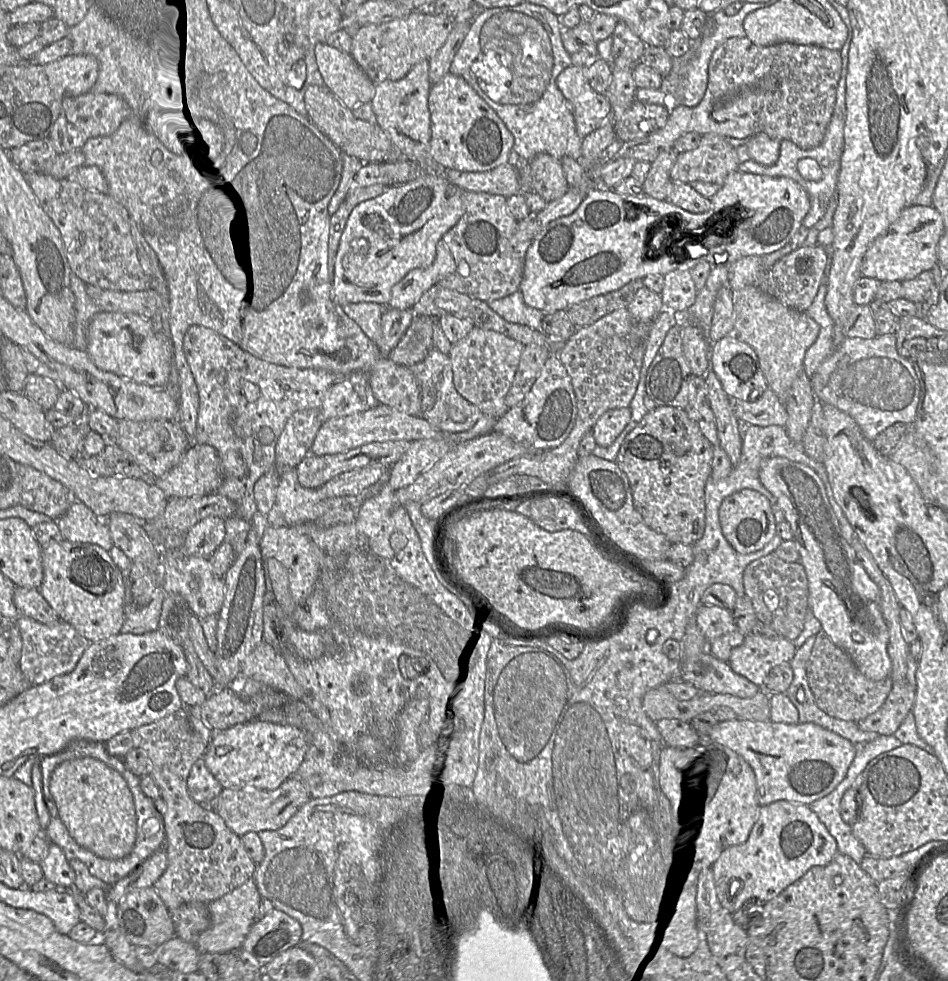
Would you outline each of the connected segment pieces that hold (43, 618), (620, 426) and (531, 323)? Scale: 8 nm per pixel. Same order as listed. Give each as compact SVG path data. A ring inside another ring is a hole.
M15 586L13 602L21 616L26 616L43 624L53 624L59 620L38 588Z
M629 407L612 409L605 412L592 428L596 445L608 447L613 444L630 421L631 410Z
M520 291L487 303L493 311L510 323L542 330L542 320L545 313L526 305Z

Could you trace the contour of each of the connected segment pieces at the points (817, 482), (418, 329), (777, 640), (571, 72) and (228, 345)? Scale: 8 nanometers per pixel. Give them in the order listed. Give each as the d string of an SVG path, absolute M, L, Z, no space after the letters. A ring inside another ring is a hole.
M784 457L765 459L759 480L773 495L791 527L799 562L807 576L808 610L866 678L879 681L889 677L892 664L887 650L888 629L880 608L879 590L841 535L822 481L812 468Z
M415 315L402 338L387 357L405 367L423 361L434 348L434 321L435 319L429 315Z
M754 631L733 648L727 662L734 673L762 687L771 668L789 663L796 649L792 641L778 634Z
M571 65L556 79L556 85L567 101L574 106L576 132L584 138L612 116L606 94L596 92L584 75L585 67Z
M192 325L184 336L184 353L199 392L199 414L194 442L214 447L221 461L223 481L217 490L237 506L237 516L251 521L257 510L254 486L275 463L277 441L288 421L297 411L318 409L323 422L371 409L379 404L369 376L363 371L337 374L325 370L286 367L262 360L242 349L219 332L202 325Z

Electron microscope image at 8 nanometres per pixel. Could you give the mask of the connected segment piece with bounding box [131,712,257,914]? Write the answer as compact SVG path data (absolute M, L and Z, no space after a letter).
M177 712L153 723L140 726L131 733L134 747L143 750L151 762L151 776L159 787L161 797L167 806L167 810L163 814L166 835L164 850L167 856L167 867L153 887L169 912L172 914L184 903L209 903L241 886L250 878L254 878L257 864L247 854L241 837L232 832L221 816L211 807L202 807L189 795L187 780L191 768L198 759L204 757L209 745L209 740L203 740L193 728L189 715L184 712Z

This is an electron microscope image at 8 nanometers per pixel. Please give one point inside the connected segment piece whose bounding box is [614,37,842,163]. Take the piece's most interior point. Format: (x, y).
(788, 91)

